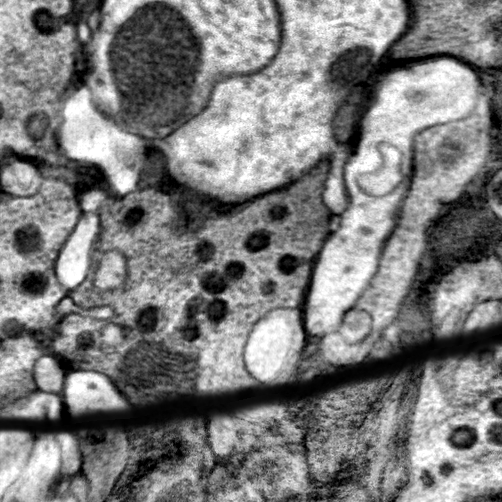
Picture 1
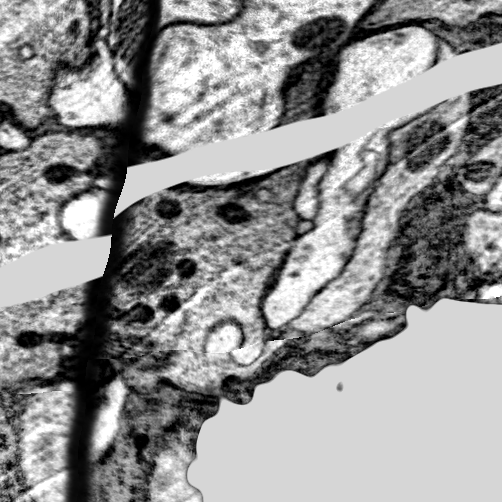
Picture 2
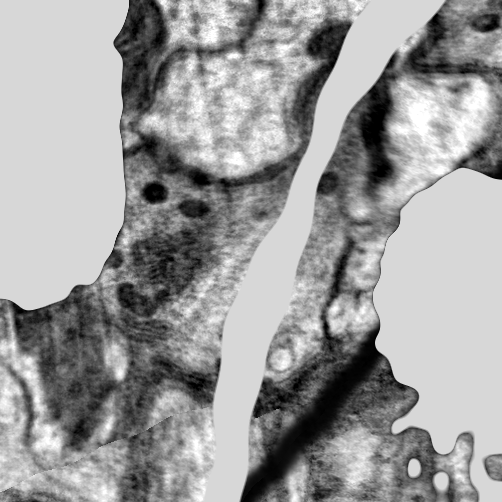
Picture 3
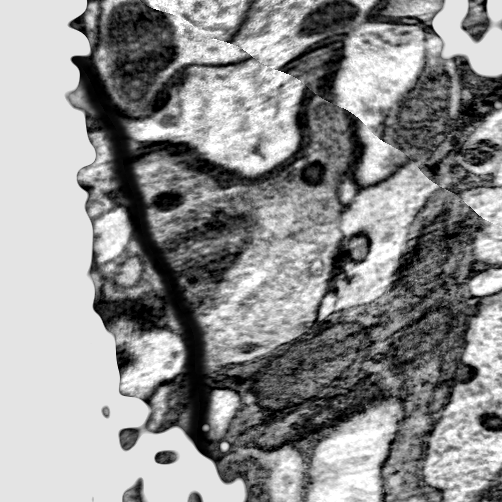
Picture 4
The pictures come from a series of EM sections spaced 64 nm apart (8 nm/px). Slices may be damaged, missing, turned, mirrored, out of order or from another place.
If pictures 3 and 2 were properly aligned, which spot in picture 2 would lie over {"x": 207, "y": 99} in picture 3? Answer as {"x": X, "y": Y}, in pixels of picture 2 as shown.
{"x": 196, "y": 69}

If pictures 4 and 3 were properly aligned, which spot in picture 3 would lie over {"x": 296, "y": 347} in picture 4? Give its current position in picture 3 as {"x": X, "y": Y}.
{"x": 316, "y": 364}

